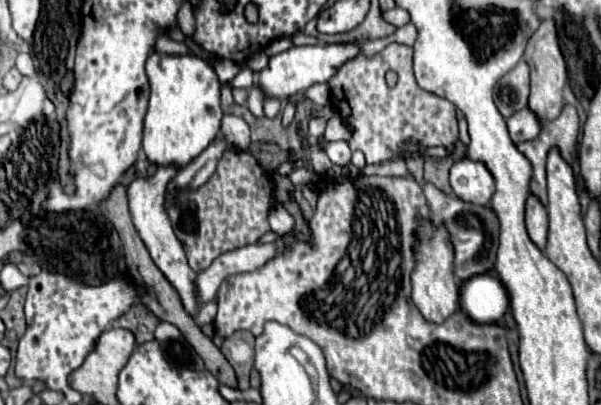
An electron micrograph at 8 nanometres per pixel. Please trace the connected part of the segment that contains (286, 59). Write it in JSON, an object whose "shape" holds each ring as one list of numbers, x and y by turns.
{"shape":[[309,45,309,47,289,47,287,51,283,53,277,53,269,59,267,67,259,71,259,77,257,77,257,85,263,93,265,99,289,99,291,95,295,93,301,93,305,89,309,89,311,85,315,83,325,83,329,81,337,69,359,55,359,45]]}

